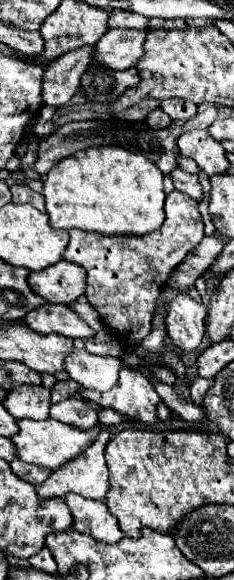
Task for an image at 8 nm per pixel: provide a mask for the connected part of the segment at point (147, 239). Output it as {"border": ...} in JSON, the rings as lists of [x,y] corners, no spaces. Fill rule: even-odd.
{"border":[[[173,190],[173,192],[167,196],[165,222],[161,224],[161,228],[157,228],[157,230],[153,230],[153,232],[149,232],[149,234],[143,234],[143,236],[103,236],[103,234],[99,234],[99,232],[93,232],[93,234],[91,234],[91,232],[83,232],[83,230],[77,230],[77,228],[71,230],[69,234],[71,234],[71,240],[69,240],[69,246],[67,246],[67,250],[65,250],[65,254],[63,254],[63,258],[65,258],[67,262],[75,262],[75,264],[79,264],[79,266],[85,268],[85,272],[87,272],[87,292],[85,292],[87,300],[89,300],[91,306],[101,314],[101,320],[105,322],[107,328],[117,330],[119,334],[125,336],[125,340],[119,340],[119,342],[123,342],[123,346],[137,346],[137,344],[149,334],[149,330],[151,330],[151,318],[153,318],[153,312],[155,312],[155,300],[157,300],[157,296],[159,296],[159,292],[161,292],[161,288],[163,288],[167,276],[171,274],[171,270],[173,270],[177,264],[181,264],[181,260],[187,256],[187,252],[191,252],[191,250],[199,244],[199,240],[203,238],[203,220],[201,220],[201,214],[199,214],[199,208],[197,208],[195,200],[191,200],[187,194],[183,194],[183,192],[179,192],[179,190]]]}

